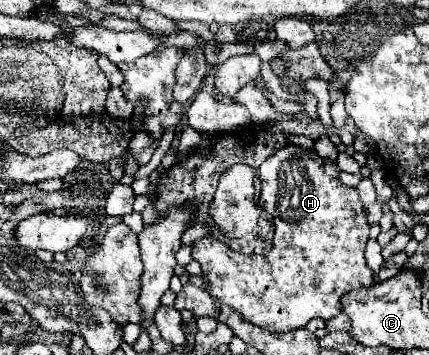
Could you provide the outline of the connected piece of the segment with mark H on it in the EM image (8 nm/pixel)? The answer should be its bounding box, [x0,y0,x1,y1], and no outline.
[191,144,373,332]

